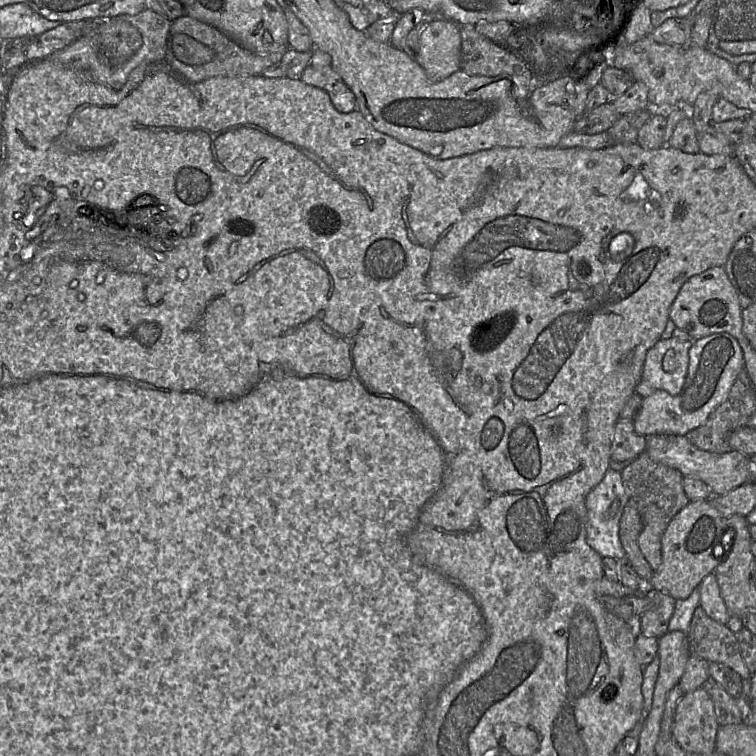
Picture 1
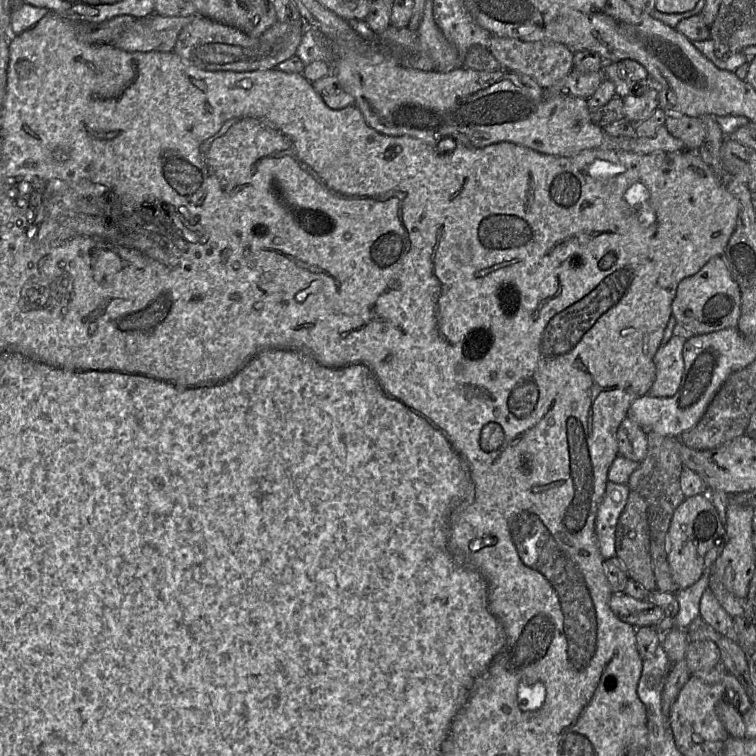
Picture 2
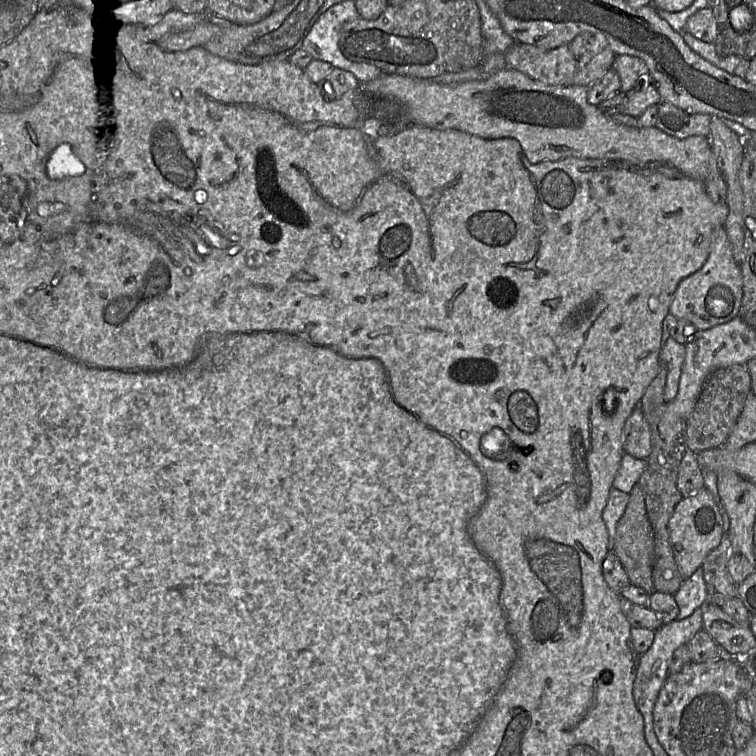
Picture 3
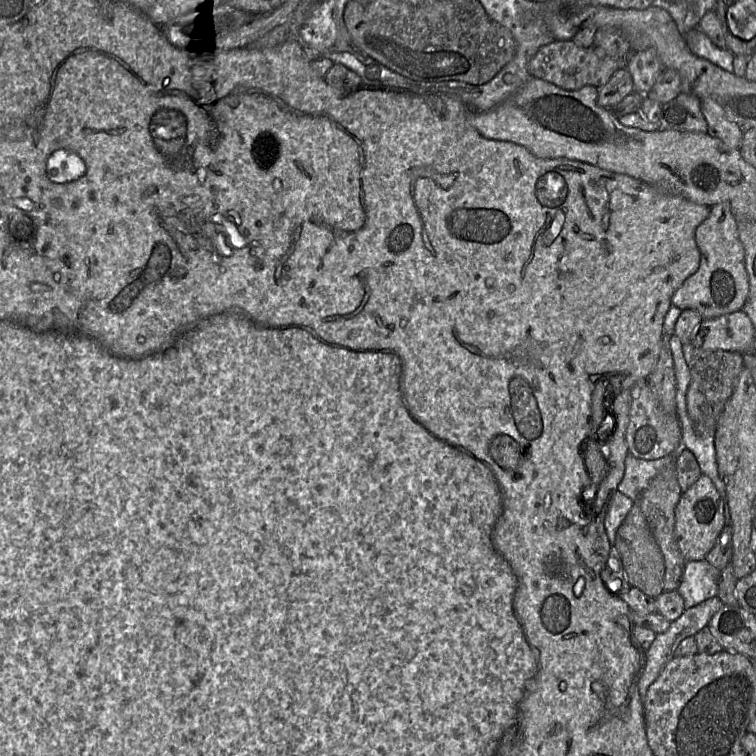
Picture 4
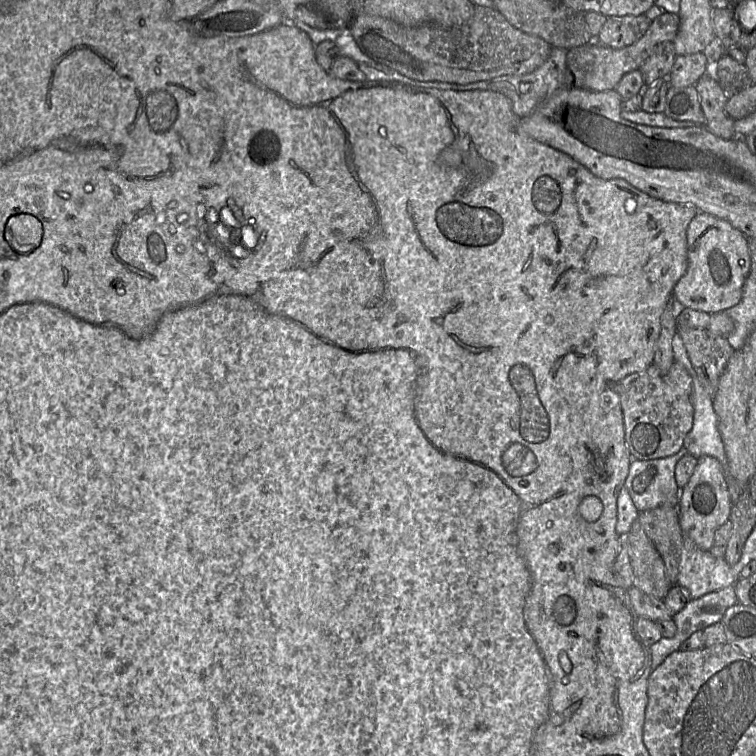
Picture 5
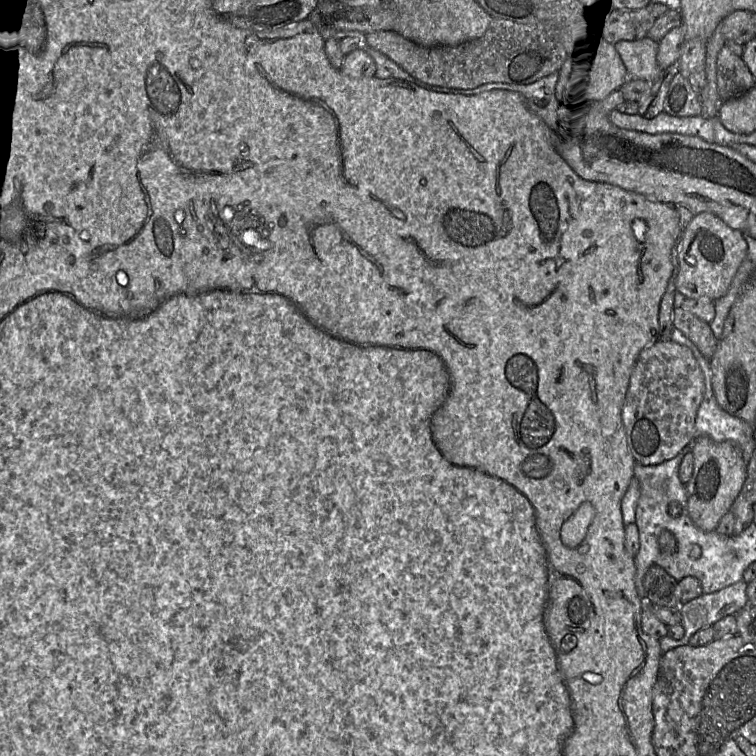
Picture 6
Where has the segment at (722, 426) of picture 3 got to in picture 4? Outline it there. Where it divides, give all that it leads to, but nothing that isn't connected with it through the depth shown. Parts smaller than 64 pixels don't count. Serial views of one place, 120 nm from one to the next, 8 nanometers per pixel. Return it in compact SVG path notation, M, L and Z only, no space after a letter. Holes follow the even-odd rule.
M692 343L682 345L691 379L686 395L687 412L700 436L715 435L717 421L733 394L744 368L743 354L735 351L705 350Z

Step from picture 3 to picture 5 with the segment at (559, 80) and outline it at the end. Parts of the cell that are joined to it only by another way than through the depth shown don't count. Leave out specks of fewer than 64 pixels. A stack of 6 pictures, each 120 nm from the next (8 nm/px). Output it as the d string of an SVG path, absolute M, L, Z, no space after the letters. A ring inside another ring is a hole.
M665 12L652 21L644 36L633 45L622 49L613 49L596 41L591 41L582 46L569 49L566 54L566 64L573 76L572 86L593 92L615 90L624 75L639 70L643 62L659 44L665 41L673 41L678 33L679 26L679 15Z

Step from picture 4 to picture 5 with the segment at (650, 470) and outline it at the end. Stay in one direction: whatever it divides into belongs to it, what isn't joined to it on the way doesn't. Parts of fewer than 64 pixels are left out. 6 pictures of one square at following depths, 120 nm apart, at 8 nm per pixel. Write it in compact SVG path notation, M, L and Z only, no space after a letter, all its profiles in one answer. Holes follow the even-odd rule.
M682 447L676 454L660 459L632 459L624 487L627 488L633 503L639 512L657 508L661 505L678 505L680 491L675 480L677 462L687 454ZM649 467L655 467L656 474L643 492L633 490L636 478Z

